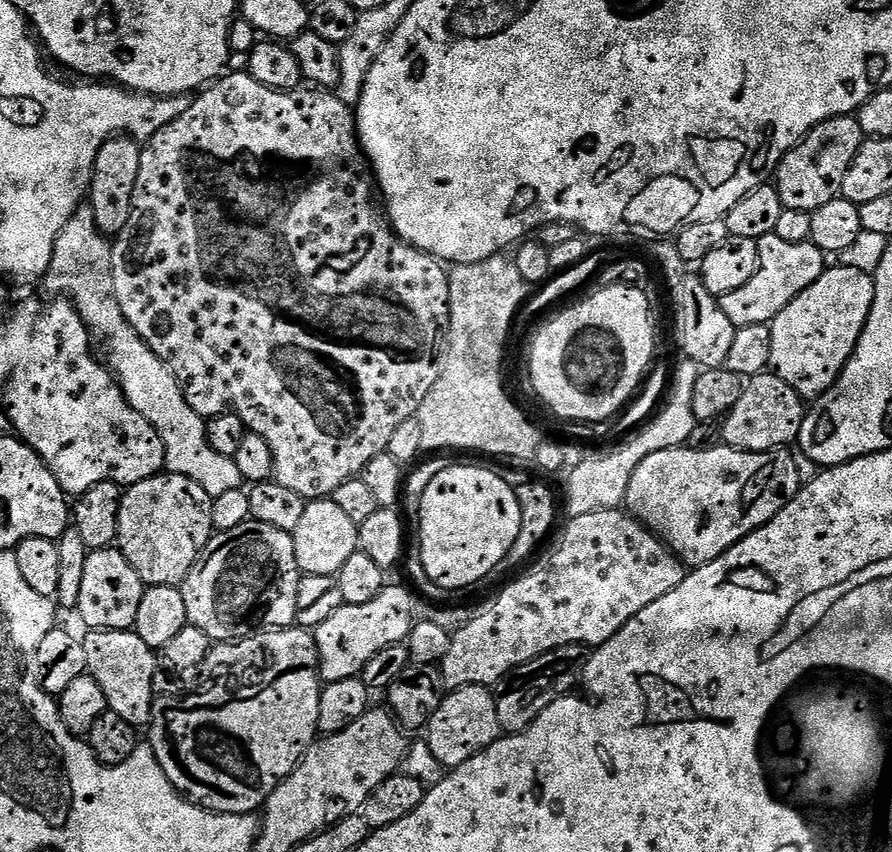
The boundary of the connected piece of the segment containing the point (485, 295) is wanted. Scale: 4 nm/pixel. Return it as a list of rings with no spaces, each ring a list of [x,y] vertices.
[[[497,254],[486,258],[482,262],[474,262],[473,264],[457,264],[449,271],[450,330],[448,331],[446,359],[443,361],[440,369],[438,382],[434,382],[430,394],[426,394],[426,398],[422,402],[418,413],[420,421],[422,422],[422,446],[425,450],[431,450],[431,448],[465,448],[468,452],[485,452],[488,456],[509,456],[512,460],[531,461],[535,457],[538,449],[540,449],[542,437],[540,437],[539,430],[528,421],[527,414],[508,397],[508,392],[504,389],[504,347],[508,344],[508,335],[512,332],[512,323],[518,320],[518,313],[523,309],[530,296],[530,286],[522,278],[522,274],[518,274],[518,266],[516,265],[515,259],[508,257],[507,260],[504,256],[507,255]]]

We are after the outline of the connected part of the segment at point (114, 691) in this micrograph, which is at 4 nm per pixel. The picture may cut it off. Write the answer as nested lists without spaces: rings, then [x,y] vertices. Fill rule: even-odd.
[[[134,630],[126,632],[89,631],[83,637],[88,663],[87,675],[94,677],[106,694],[108,711],[126,718],[133,726],[151,725],[156,692],[157,653]]]

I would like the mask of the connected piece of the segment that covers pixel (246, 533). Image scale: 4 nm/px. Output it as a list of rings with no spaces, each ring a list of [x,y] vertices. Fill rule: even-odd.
[[[250,518],[242,526],[234,526],[234,530],[213,535],[203,550],[202,558],[196,561],[184,579],[180,593],[186,602],[186,614],[191,627],[202,630],[214,642],[231,642],[243,640],[257,630],[293,627],[297,623],[296,607],[301,579],[292,533]]]

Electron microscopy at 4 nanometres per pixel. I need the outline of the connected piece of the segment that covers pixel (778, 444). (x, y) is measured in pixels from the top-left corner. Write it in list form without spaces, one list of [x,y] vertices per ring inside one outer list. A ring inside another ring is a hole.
[[[765,370],[760,375],[751,377],[745,383],[742,390],[742,398],[734,402],[734,406],[728,411],[722,420],[722,440],[729,448],[737,448],[743,452],[775,452],[787,449],[787,444],[795,445],[800,438],[802,422],[806,411],[806,401],[782,378],[778,378],[775,372]]]

